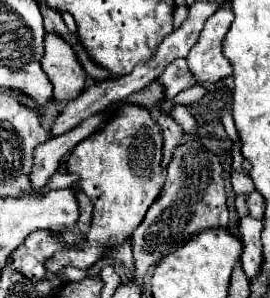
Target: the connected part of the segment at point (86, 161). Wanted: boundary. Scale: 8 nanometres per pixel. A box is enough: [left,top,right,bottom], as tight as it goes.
[47,103,163,273]

